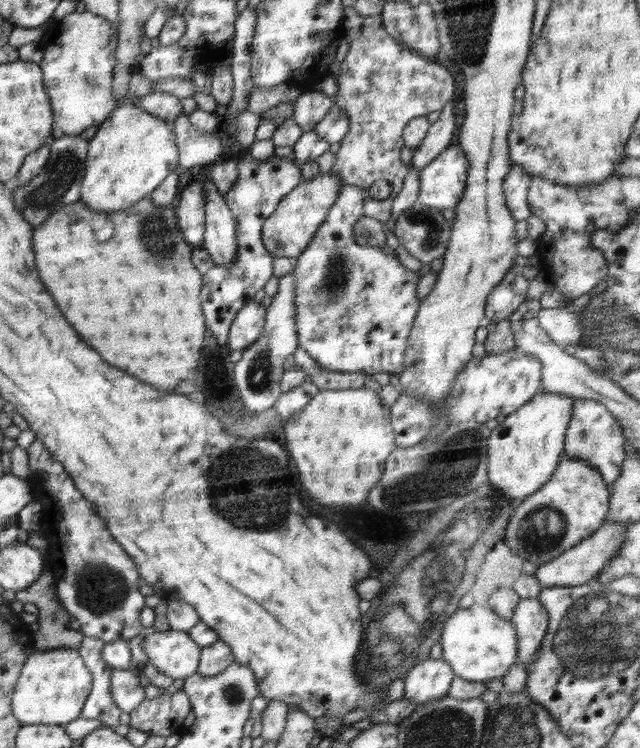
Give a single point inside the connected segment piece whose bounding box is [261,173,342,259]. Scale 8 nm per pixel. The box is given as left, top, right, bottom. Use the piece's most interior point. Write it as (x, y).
(287, 232)

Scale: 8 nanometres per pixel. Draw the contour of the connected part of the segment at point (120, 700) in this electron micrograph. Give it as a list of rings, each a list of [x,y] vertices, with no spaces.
[[[112,668],[110,672],[111,696],[115,706],[130,713],[142,700],[145,700],[145,688],[140,685],[140,678],[129,668]]]

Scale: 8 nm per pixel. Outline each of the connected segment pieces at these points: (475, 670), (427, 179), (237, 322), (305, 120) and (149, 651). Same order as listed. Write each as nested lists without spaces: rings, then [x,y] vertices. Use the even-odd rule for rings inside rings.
[[[476,604],[469,608],[458,608],[444,622],[440,636],[442,659],[446,661],[456,677],[468,682],[488,682],[501,680],[518,660],[518,637],[514,623],[494,613],[490,607]]]
[[[458,145],[442,150],[428,166],[420,169],[420,192],[417,200],[424,206],[455,208],[466,186],[470,161]]]
[[[256,301],[248,302],[238,311],[230,325],[227,346],[232,351],[246,351],[254,345],[266,322],[266,307]]]
[[[315,89],[305,90],[293,103],[292,118],[303,133],[310,133],[314,126],[328,114],[332,105],[332,100],[324,92]]]
[[[168,629],[166,632],[156,630],[144,630],[142,633],[142,649],[148,655],[150,662],[158,667],[162,674],[172,678],[185,679],[196,674],[199,666],[201,646],[188,636],[188,632]]]

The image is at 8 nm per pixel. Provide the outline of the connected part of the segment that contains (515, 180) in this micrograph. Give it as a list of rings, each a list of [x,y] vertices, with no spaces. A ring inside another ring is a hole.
[[[514,164],[511,165],[510,172],[504,178],[504,183],[502,183],[502,192],[506,196],[506,207],[516,223],[526,221],[531,216],[527,198],[532,178],[532,174],[524,172],[522,168],[518,168]]]

